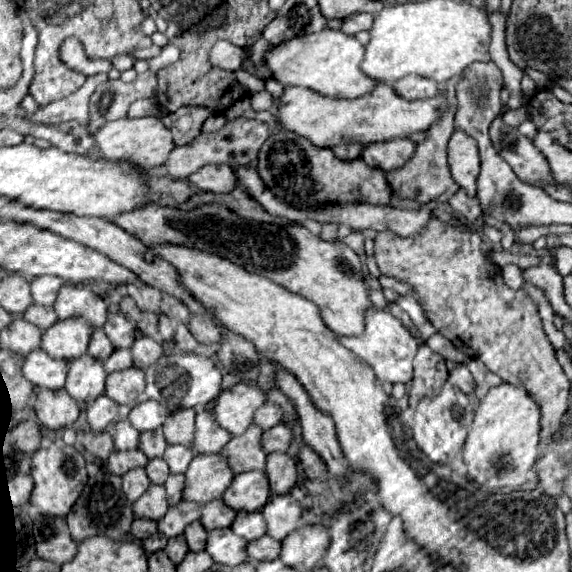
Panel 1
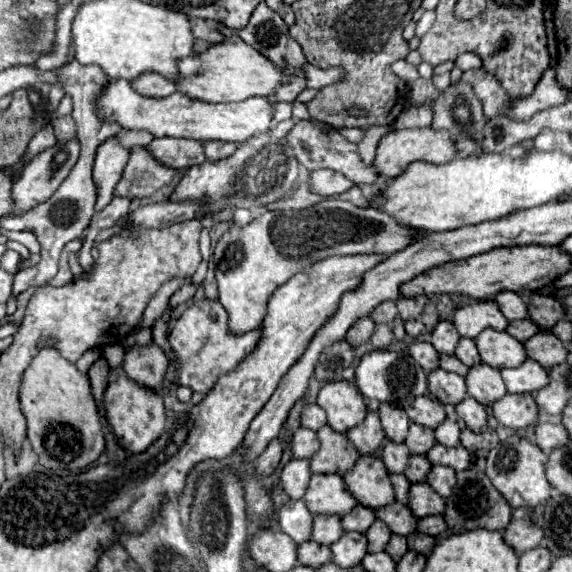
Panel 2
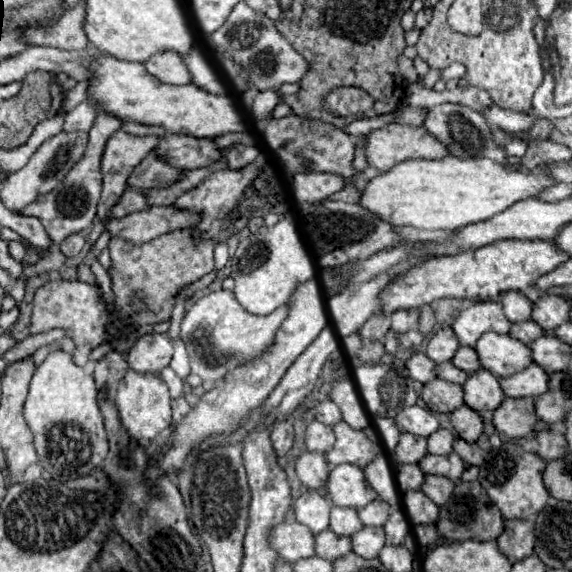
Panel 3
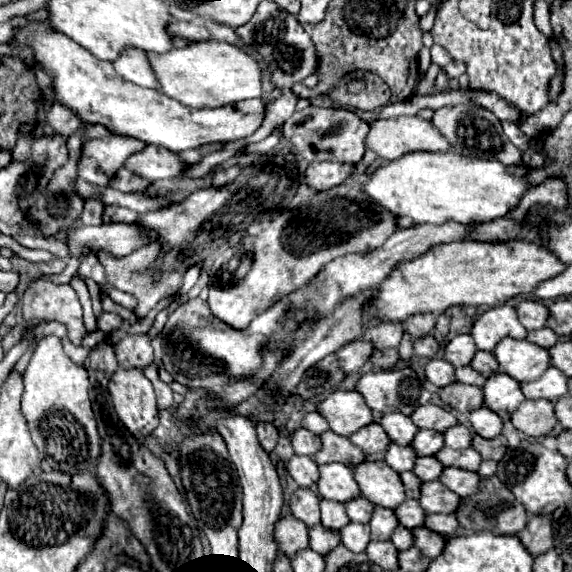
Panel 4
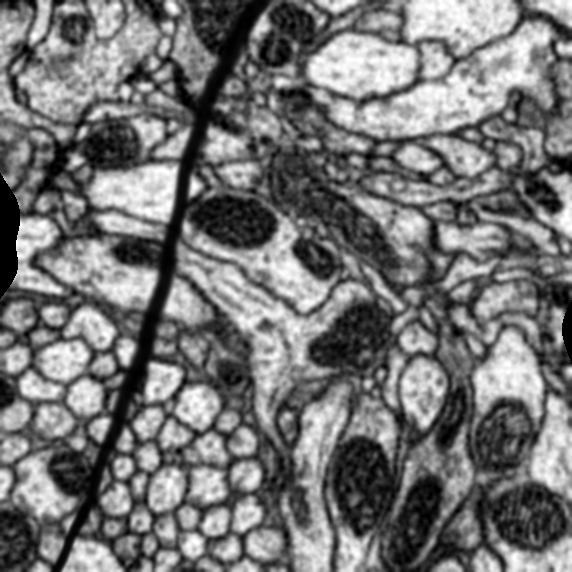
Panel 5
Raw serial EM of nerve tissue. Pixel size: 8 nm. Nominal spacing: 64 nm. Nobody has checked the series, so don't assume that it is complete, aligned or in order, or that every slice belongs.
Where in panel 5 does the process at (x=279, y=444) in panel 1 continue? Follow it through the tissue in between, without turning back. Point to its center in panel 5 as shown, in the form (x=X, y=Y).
(x=242, y=443)

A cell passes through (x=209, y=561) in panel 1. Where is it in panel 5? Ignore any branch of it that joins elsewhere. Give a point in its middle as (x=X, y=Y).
(x=165, y=560)

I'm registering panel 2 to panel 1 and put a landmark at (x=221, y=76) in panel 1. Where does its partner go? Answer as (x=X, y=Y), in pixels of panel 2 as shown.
(x=341, y=93)

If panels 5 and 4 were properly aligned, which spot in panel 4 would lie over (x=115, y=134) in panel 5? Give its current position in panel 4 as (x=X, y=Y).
(x=474, y=126)

